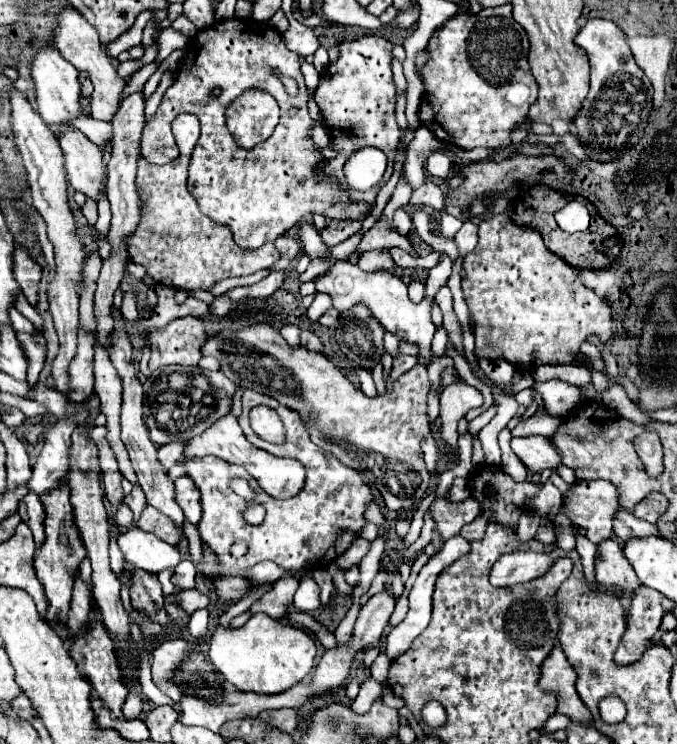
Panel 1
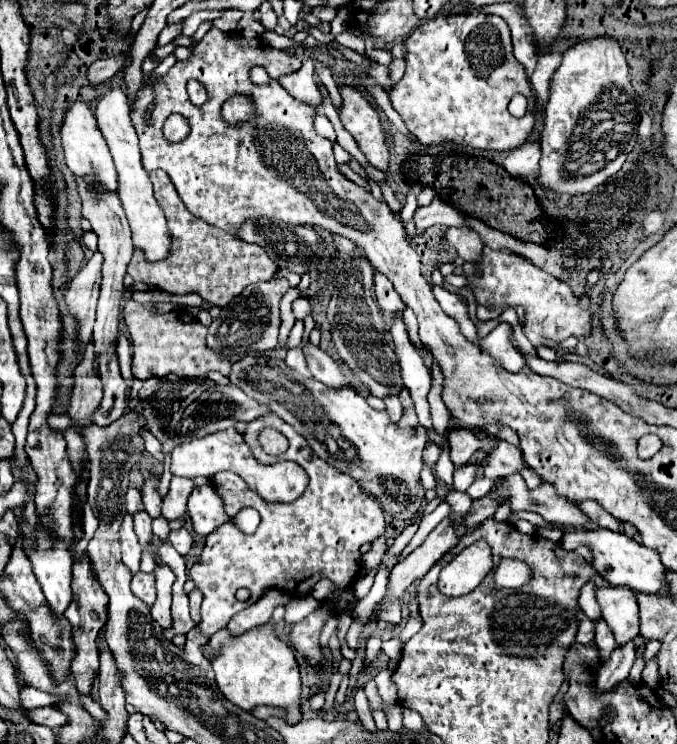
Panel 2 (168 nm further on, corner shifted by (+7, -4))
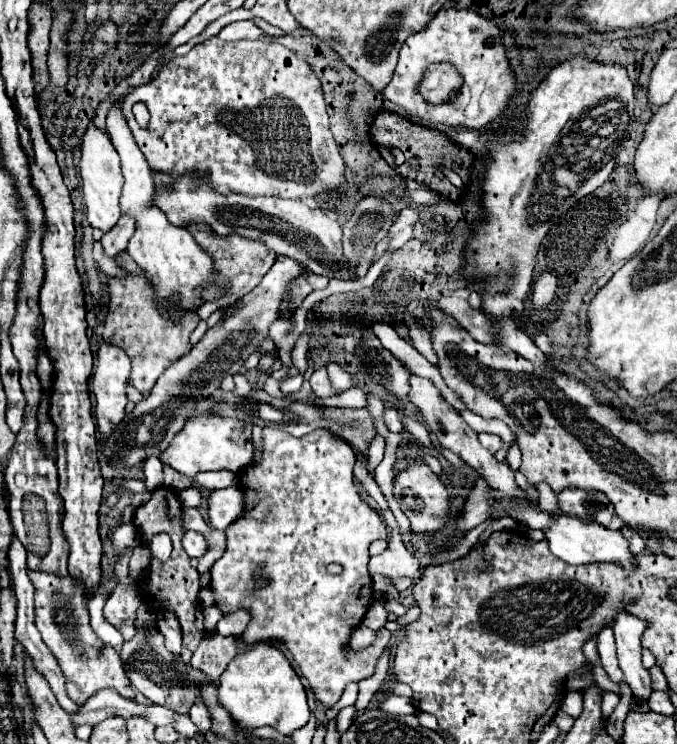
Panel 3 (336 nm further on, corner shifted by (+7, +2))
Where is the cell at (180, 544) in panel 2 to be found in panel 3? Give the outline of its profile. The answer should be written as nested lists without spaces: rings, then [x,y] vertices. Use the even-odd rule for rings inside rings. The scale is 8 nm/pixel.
[[[188,530],[184,534],[182,546],[184,546],[184,550],[186,550],[186,554],[190,558],[200,558],[206,552],[206,540],[198,532],[194,532],[194,530]]]

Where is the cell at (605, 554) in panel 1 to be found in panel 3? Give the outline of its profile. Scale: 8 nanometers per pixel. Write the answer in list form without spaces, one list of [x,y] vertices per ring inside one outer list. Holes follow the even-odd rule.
[[[620,610],[614,618],[612,630],[616,636],[616,650],[618,650],[618,664],[620,670],[624,674],[626,684],[632,688],[634,696],[640,700],[648,700],[648,696],[652,694],[652,686],[650,686],[650,674],[648,670],[642,666],[640,660],[640,636],[642,630],[646,628],[646,622]]]

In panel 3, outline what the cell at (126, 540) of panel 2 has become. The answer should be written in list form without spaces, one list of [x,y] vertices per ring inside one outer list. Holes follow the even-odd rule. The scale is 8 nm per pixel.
[[[126,548],[126,552],[116,560],[114,574],[116,574],[116,588],[110,592],[106,606],[104,606],[104,618],[116,626],[116,630],[124,636],[124,640],[130,640],[136,632],[134,620],[136,620],[136,608],[140,604],[140,592],[138,582],[130,576],[128,562],[132,556],[132,548]]]

